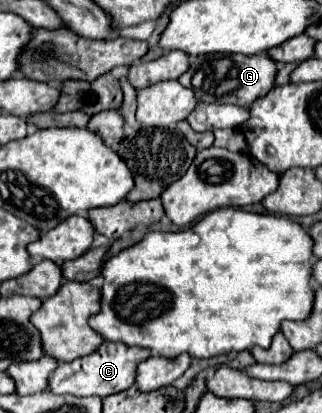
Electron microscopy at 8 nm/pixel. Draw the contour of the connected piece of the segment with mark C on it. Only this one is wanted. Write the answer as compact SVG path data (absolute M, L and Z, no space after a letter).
M102 342L98 350L88 356L76 358L72 362L60 362L48 378L48 390L54 394L72 394L72 396L110 396L122 392L134 384L136 364L146 360L150 352L146 348L126 346L120 342Z

